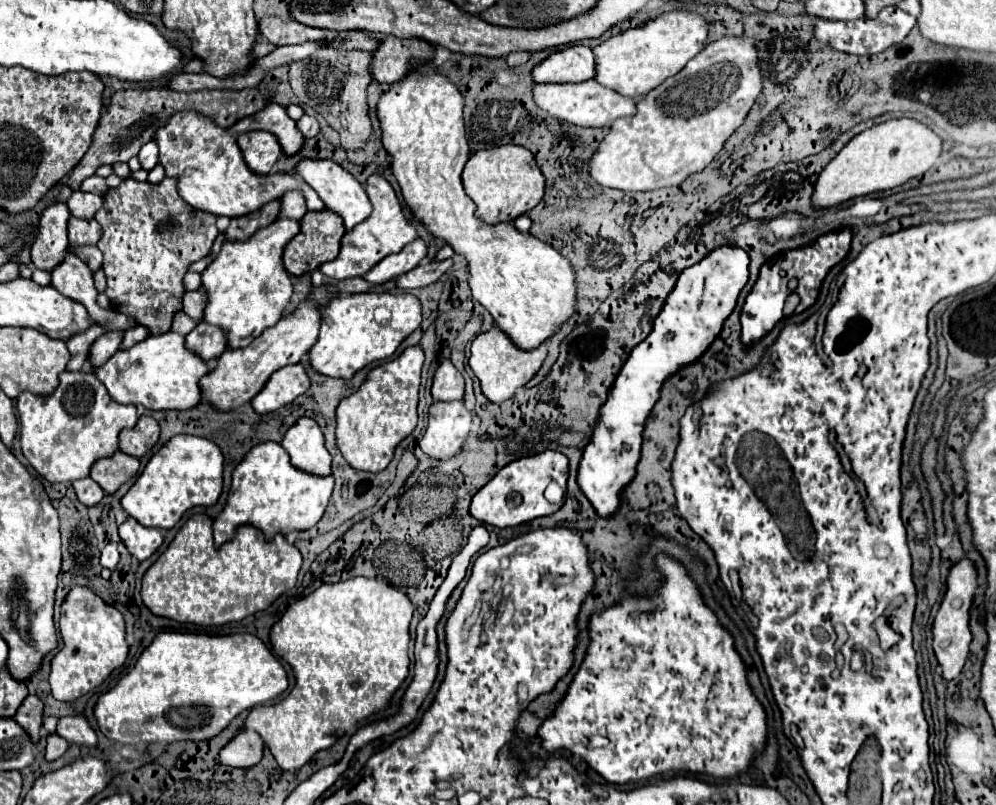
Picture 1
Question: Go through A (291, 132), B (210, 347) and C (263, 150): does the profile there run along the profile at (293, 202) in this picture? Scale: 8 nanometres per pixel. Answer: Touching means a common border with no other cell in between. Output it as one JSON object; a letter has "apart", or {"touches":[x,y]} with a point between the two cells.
{"A":"apart","B":{"touches":[289,216]},"C":"apart"}

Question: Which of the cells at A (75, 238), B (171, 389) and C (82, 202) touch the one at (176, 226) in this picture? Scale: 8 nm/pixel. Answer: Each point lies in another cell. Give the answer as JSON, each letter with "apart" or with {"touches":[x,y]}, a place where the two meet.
{"A":{"touches":[100,228]},"B":{"touches":[159,333]},"C":{"touches":[100,207]}}

